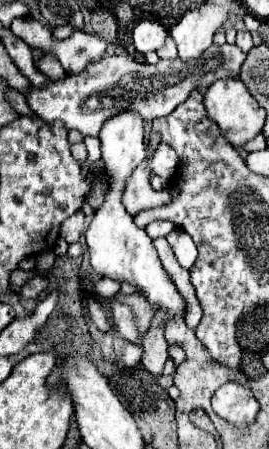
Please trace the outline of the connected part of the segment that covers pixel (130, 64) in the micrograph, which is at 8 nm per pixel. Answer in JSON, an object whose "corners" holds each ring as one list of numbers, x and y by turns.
{"corners":[[211,44,201,58,189,62,183,62,181,58,159,60,159,68,139,64,127,56,103,56,103,60,89,64,89,68,77,76,65,74,63,80,49,80,41,88,31,86,25,100,43,120,61,120,67,130,77,128,85,136,97,136,111,116,125,110,137,110,145,122,167,116,193,90,209,88,219,78,237,78,245,58,247,54,237,44]]}

